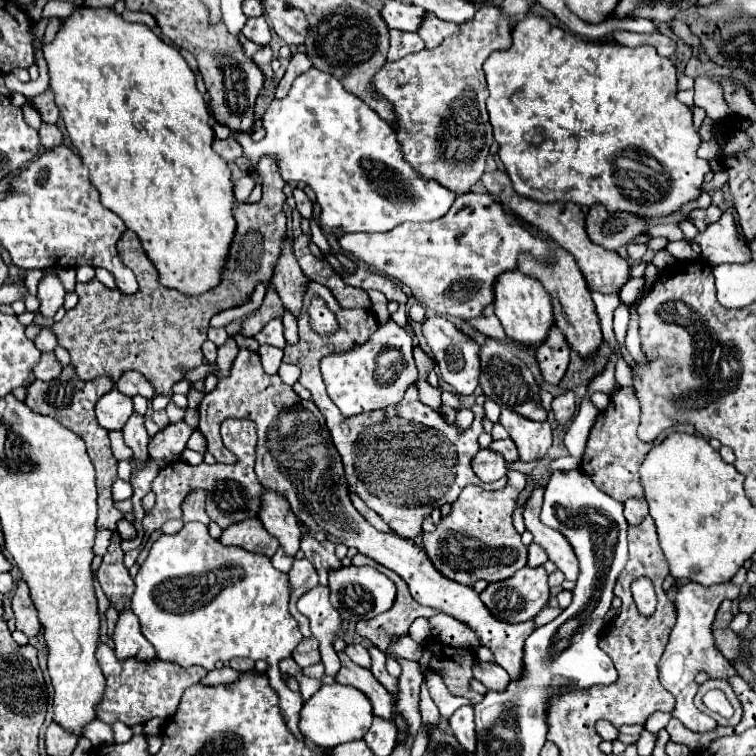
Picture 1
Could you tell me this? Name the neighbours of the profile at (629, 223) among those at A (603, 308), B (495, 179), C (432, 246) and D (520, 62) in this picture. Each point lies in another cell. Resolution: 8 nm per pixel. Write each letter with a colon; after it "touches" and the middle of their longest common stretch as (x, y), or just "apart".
A: apart
B: touches (594, 242)
C: apart
D: touches (632, 214)

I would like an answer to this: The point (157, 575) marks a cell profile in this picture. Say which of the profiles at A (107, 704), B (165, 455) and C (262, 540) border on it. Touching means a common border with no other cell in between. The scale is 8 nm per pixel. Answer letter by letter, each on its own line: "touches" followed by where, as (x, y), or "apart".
A: touches (181, 665)
B: apart
C: touches (244, 549)

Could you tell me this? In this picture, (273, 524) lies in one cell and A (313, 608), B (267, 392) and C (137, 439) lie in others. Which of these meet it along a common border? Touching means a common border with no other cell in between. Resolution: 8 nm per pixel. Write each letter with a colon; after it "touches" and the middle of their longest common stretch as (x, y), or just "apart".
A: apart
B: touches (286, 499)
C: apart

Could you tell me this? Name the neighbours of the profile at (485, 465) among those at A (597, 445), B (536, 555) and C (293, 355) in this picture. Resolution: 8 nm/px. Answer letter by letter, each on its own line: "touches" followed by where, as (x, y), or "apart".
A: apart
B: apart
C: touches (478, 476)

